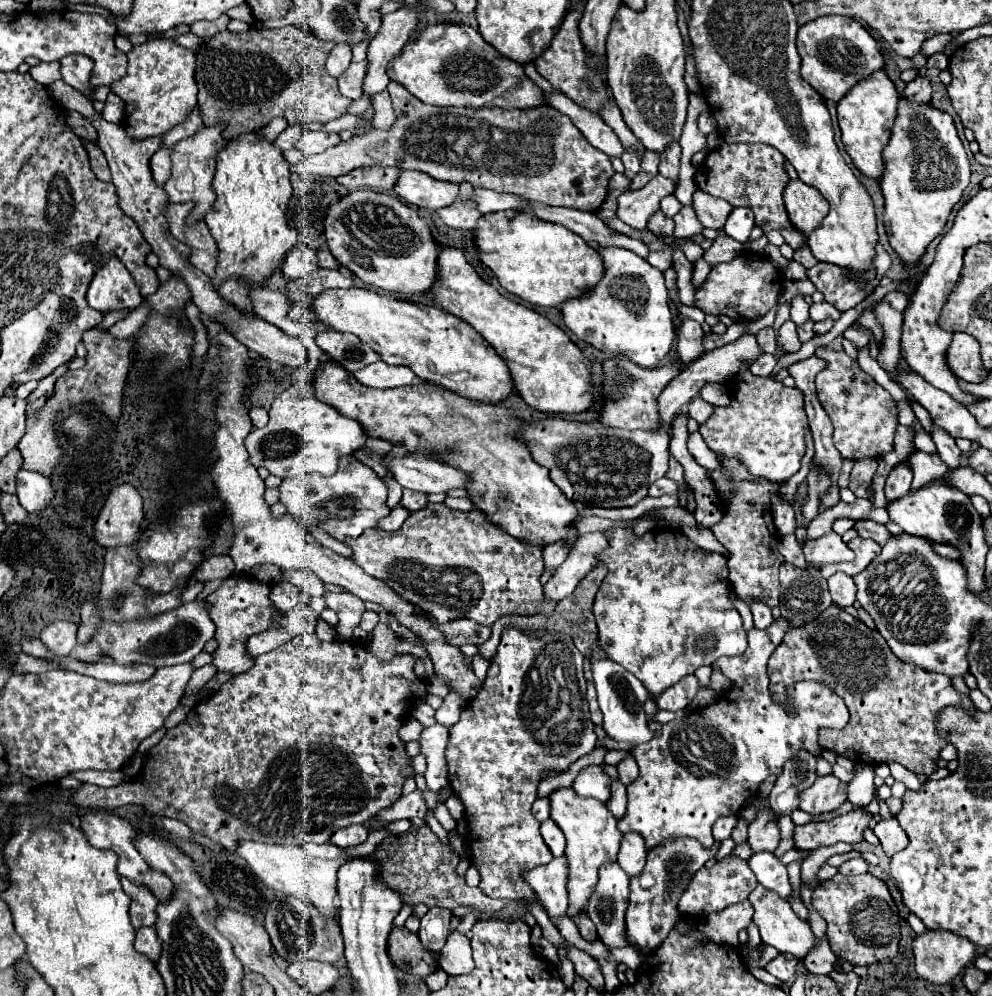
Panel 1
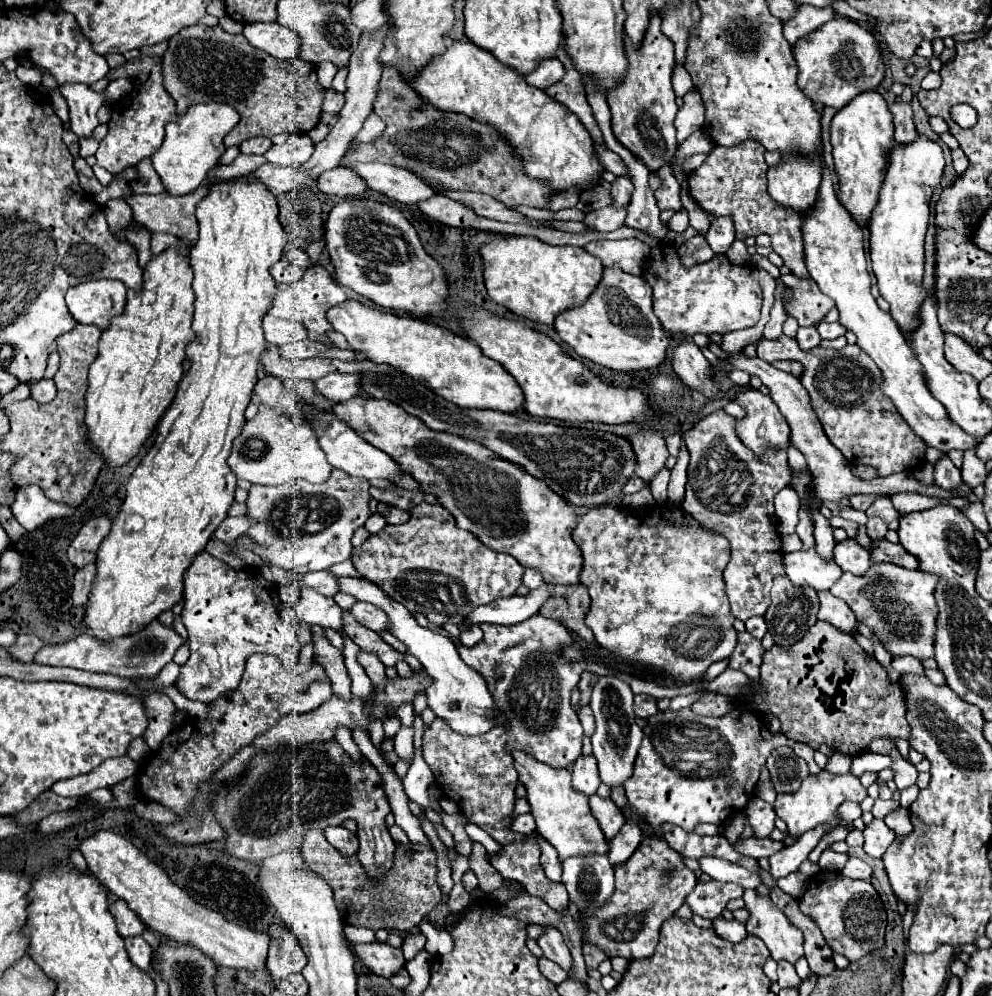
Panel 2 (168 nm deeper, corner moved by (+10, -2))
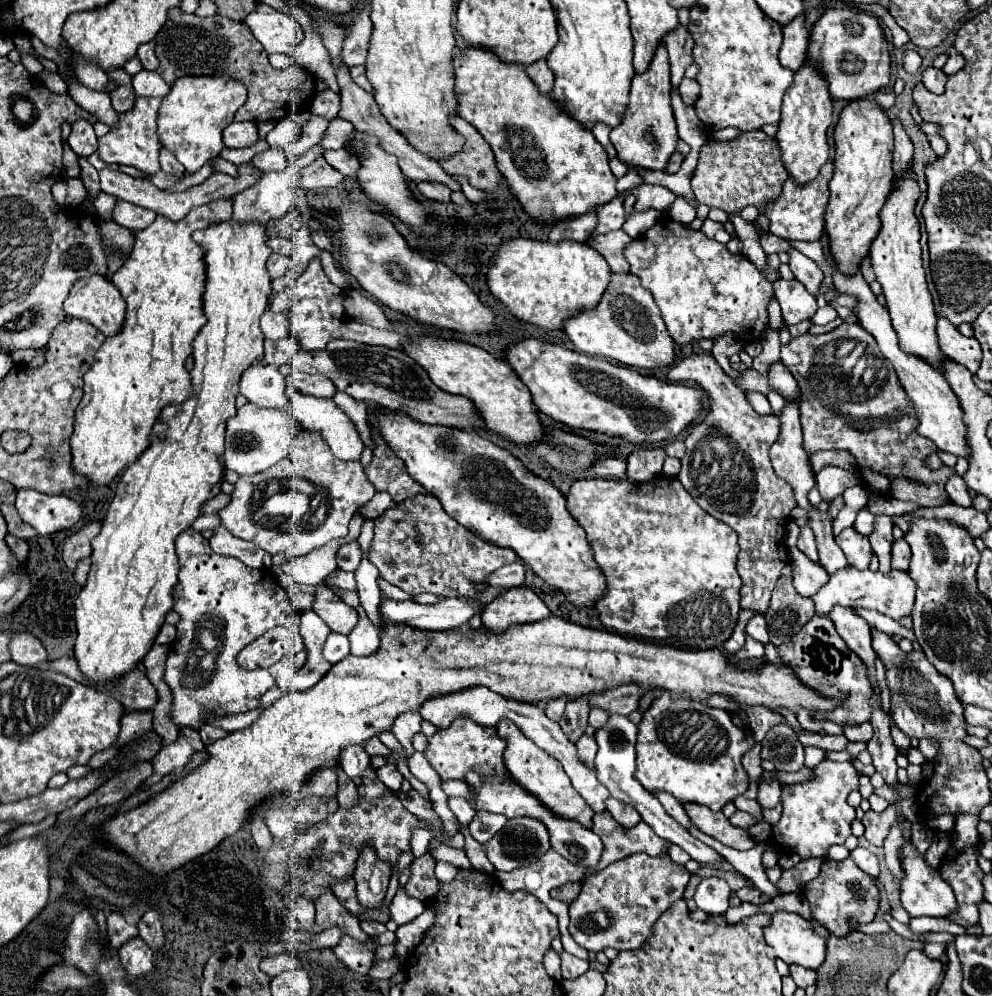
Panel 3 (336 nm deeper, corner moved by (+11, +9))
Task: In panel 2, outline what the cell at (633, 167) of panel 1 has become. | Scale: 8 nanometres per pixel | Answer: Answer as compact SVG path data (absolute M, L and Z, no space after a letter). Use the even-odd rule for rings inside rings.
M626 175L616 177L616 181L612 183L612 197L614 197L614 203L612 205L616 205L616 207L628 205L632 191L634 191L634 187L632 187L630 177L626 177Z

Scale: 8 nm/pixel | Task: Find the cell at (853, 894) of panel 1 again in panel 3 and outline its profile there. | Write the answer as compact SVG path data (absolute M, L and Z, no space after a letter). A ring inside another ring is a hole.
M825 858L819 876L805 884L803 896L809 900L819 924L823 924L835 936L845 936L851 932L847 924L849 918L855 918L857 922L871 922L879 906L879 890L875 886L875 880L869 874L861 872L861 868L857 868L857 864L851 858L843 862Z

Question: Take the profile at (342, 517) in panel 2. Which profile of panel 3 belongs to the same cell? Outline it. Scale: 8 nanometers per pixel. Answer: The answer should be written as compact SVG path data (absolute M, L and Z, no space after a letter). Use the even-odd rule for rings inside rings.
M295 420L295 424L299 428L299 434L297 434L297 440L293 441L287 458L269 468L267 472L259 472L253 476L239 476L239 480L235 482L235 490L231 494L231 502L223 510L219 510L221 526L225 530L229 530L233 536L251 540L257 546L261 546L263 550L267 550L269 554L281 552L287 558L305 556L311 550L321 548L329 540L347 536L347 524L353 518L353 514L357 512L357 508L367 504L373 498L373 494L377 492L375 486L367 480L361 462L337 460L331 454L325 440L321 438L321 434L307 432L297 420ZM283 478L305 478L313 486L327 490L327 504L323 504L323 508L319 508L321 514L315 514L311 510L311 512L303 514L299 520L285 518L285 516L275 516L275 518L259 516L257 514L259 502L255 502L255 500L265 492L265 486L269 484L269 480L283 480Z

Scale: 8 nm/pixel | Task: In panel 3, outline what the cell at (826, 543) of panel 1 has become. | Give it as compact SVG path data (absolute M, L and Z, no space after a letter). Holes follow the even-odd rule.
M791 548L791 560L793 560L793 586L801 596L813 596L827 580L829 574L819 566L813 564L807 556L797 552L797 548Z

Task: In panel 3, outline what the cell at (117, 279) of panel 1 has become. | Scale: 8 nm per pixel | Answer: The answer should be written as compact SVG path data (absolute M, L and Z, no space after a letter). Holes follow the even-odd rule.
M95 274L73 284L65 300L65 314L91 322L105 336L115 336L123 328L125 302L105 276Z

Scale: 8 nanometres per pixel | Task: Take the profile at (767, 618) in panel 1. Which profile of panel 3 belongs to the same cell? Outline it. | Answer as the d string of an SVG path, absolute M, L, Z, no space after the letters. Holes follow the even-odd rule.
M761 614L749 620L749 624L747 624L747 636L751 636L753 640L759 640L761 644L769 644L767 624L765 624L765 618Z

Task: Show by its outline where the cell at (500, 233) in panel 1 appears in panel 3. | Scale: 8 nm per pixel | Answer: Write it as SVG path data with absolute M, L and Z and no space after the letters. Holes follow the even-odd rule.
M513 238L495 254L495 264L489 266L487 286L507 310L529 324L543 330L561 330L563 322L579 310L595 308L611 280L611 268L605 258L589 244L581 242L539 242Z

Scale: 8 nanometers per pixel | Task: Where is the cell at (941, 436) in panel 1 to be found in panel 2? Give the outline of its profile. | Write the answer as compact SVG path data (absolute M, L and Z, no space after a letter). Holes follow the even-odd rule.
M942 455L936 463L934 463L934 481L942 487L942 489L956 489L962 481L960 477L960 469L950 461L948 455Z

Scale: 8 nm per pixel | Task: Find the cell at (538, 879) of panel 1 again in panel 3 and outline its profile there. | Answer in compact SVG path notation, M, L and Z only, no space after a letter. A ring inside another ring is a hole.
M561 952L561 966L563 966L563 978L565 980L575 980L581 974L585 974L589 970L589 962L587 960L579 960L567 952Z

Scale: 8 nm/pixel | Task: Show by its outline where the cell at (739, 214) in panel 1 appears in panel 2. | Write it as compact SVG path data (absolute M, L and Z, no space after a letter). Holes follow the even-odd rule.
M716 217L710 225L710 231L706 235L706 241L714 253L726 253L732 241L736 239L734 221L730 217Z

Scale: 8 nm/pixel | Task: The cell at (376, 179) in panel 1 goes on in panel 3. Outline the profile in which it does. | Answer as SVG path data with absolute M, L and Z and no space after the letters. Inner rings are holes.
M325 158L315 160L307 168L301 170L301 190L317 190L317 188L329 188L343 182L343 174L339 174L333 166L325 162Z

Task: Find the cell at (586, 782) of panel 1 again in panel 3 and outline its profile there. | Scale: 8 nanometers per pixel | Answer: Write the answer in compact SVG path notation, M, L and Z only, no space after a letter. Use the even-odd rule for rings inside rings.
M583 734L577 742L577 752L579 752L579 758L585 762L587 768L593 768L595 764L595 754L597 754L597 742L593 740L593 736L587 736Z

